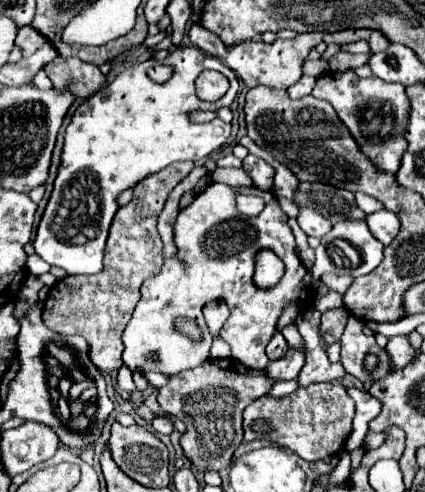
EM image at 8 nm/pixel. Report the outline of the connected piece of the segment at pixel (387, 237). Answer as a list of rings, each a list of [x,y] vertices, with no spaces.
[[[380,209],[372,215],[366,217],[366,223],[370,227],[370,233],[382,243],[382,245],[390,245],[392,239],[398,235],[400,231],[400,219],[396,213],[388,211],[388,209]]]

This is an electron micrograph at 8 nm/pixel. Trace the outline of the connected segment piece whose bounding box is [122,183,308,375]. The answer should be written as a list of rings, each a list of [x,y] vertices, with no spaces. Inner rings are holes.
[[[210,183],[202,193],[196,195],[194,203],[188,205],[178,213],[174,223],[174,243],[178,253],[164,261],[162,271],[148,279],[142,285],[142,299],[138,301],[132,319],[124,331],[124,365],[136,373],[160,371],[164,375],[176,375],[180,371],[198,367],[210,357],[212,335],[204,323],[202,309],[208,301],[222,299],[230,309],[230,317],[220,329],[220,337],[232,347],[232,357],[246,367],[264,369],[268,365],[268,357],[264,353],[268,341],[276,333],[276,321],[280,319],[282,311],[294,303],[298,309],[306,305],[306,289],[304,277],[308,269],[296,255],[294,235],[288,227],[288,217],[280,209],[274,193],[260,191],[256,187],[246,187],[244,193],[260,195],[266,201],[266,207],[256,217],[246,217],[236,209],[236,195],[240,191],[224,185],[224,183]],[[262,249],[274,251],[286,265],[284,277],[270,289],[258,289],[252,281],[254,275],[254,261],[256,253]],[[176,317],[192,317],[204,331],[204,341],[200,349],[186,345],[186,343],[168,343],[166,339],[186,339],[182,333],[174,329]],[[148,351],[158,351],[160,361],[148,363],[144,357]]]

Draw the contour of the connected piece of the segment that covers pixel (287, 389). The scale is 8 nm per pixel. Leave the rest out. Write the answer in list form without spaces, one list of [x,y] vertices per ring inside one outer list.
[[[276,381],[266,395],[268,395],[268,397],[284,397],[284,395],[296,391],[296,387],[298,387],[296,381]]]

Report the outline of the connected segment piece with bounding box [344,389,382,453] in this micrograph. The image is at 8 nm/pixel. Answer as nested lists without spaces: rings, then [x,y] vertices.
[[[348,389],[348,395],[354,399],[356,403],[356,417],[354,417],[354,431],[346,441],[346,451],[354,451],[358,447],[362,447],[362,441],[368,433],[368,423],[378,417],[382,403],[378,399],[374,399],[368,391],[360,391],[360,389]]]

